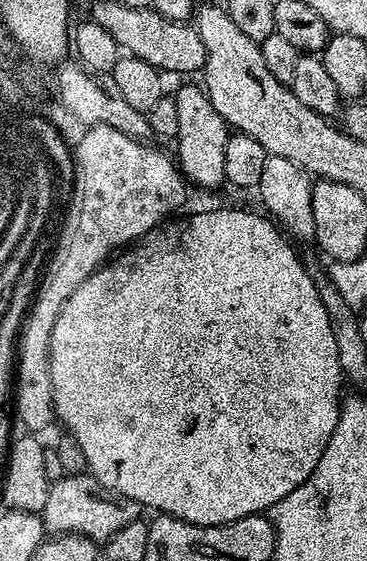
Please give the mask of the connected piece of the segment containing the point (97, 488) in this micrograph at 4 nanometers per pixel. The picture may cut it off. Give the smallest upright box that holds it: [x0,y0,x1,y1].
[39,472,143,543]

